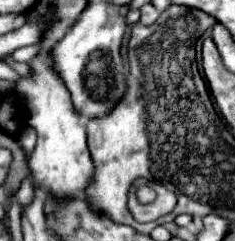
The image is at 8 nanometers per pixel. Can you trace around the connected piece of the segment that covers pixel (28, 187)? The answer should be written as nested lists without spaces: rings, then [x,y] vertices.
[[[27,177],[27,179],[21,183],[21,189],[17,191],[17,201],[19,201],[19,207],[21,207],[21,211],[25,211],[25,209],[31,205],[33,197],[35,197],[35,189],[33,189],[33,183],[31,183],[31,179]]]

